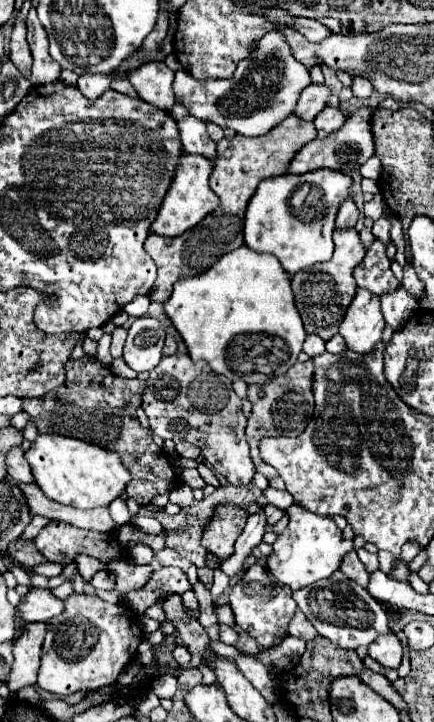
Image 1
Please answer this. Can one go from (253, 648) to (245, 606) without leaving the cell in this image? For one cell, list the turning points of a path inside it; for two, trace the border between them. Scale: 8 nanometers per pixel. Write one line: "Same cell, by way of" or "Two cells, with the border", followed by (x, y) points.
Two cells, with the border (235, 625), (237, 625), (242, 631), (245, 631), (249, 636), (252, 636), (264, 649)

